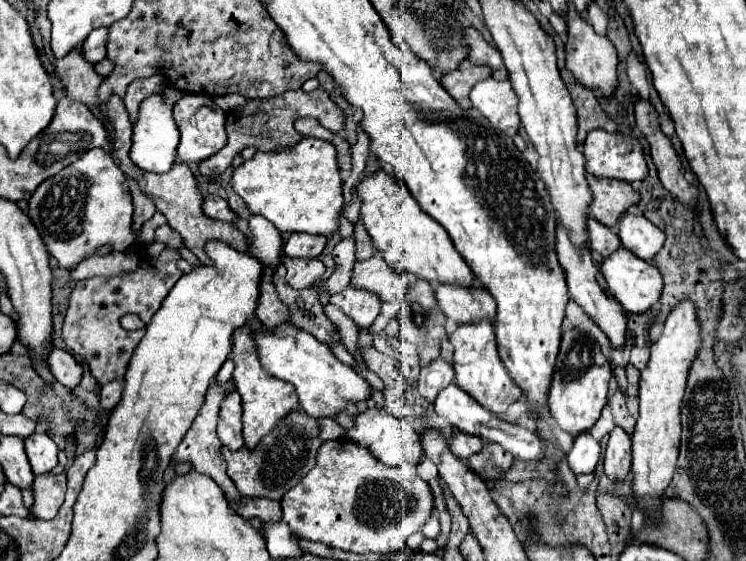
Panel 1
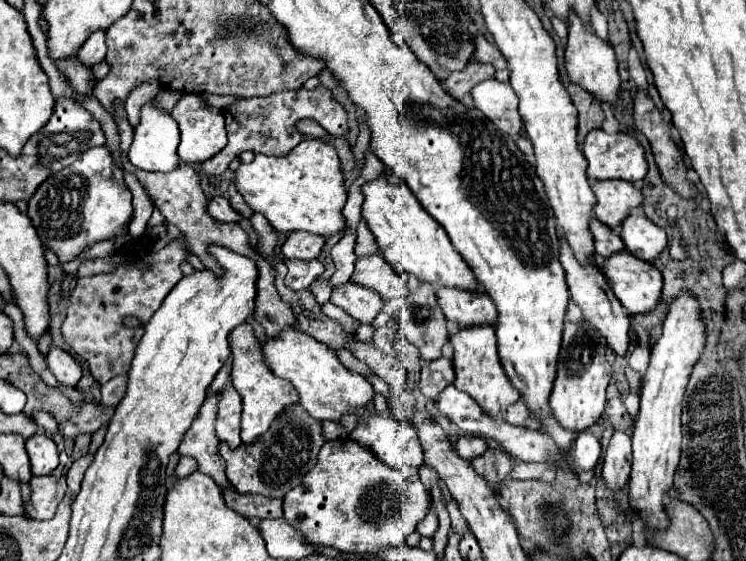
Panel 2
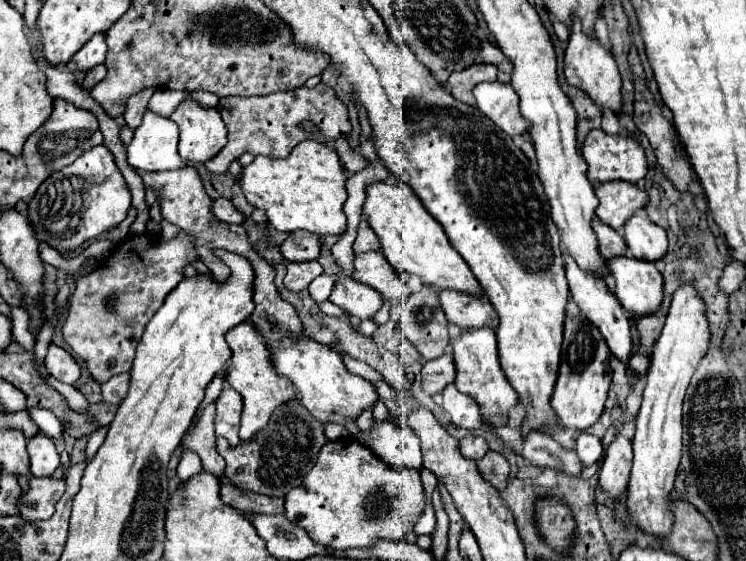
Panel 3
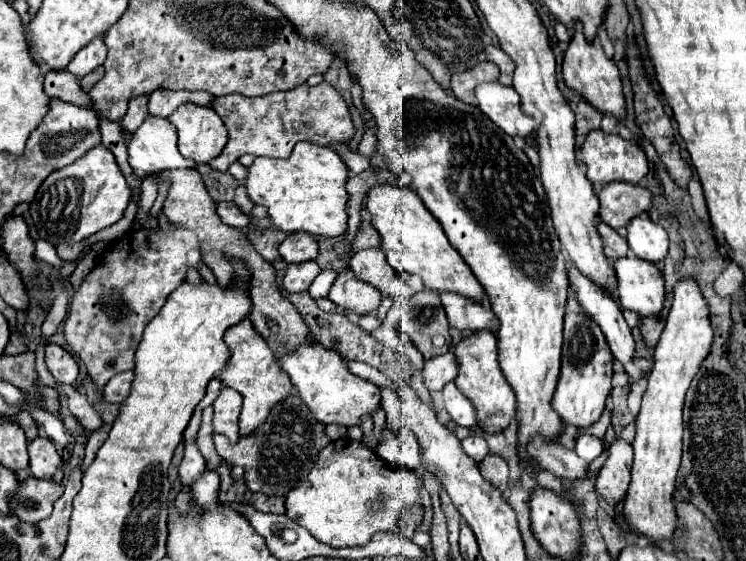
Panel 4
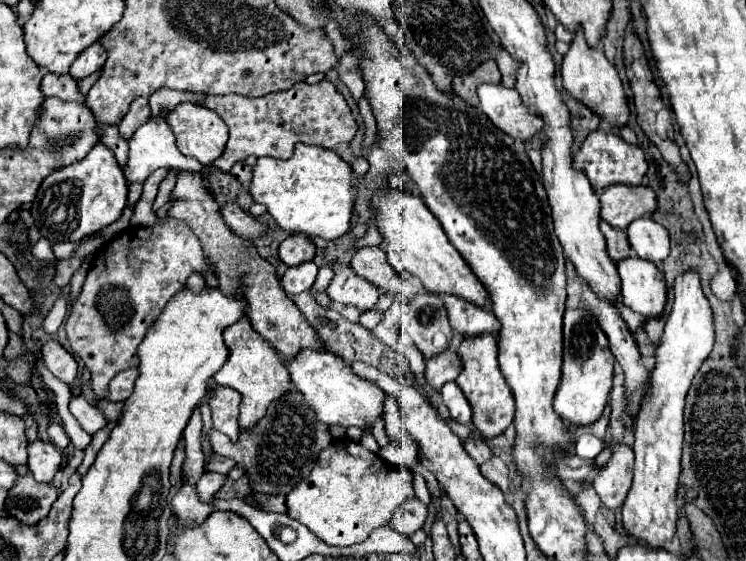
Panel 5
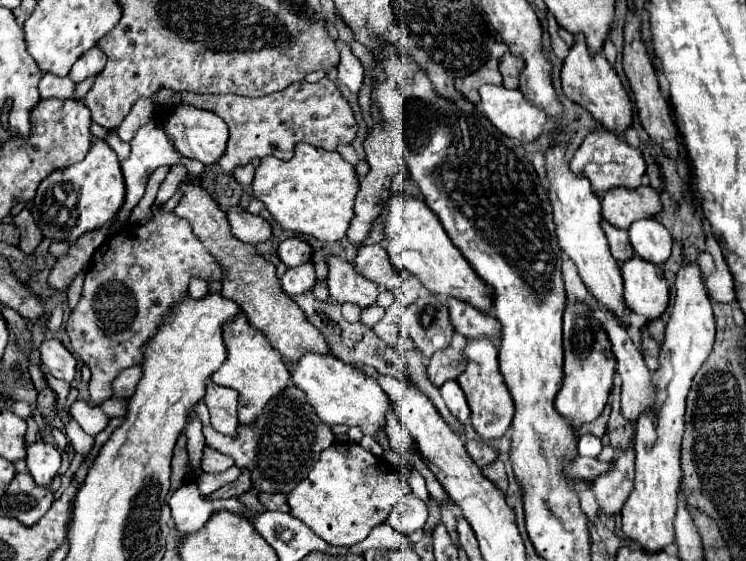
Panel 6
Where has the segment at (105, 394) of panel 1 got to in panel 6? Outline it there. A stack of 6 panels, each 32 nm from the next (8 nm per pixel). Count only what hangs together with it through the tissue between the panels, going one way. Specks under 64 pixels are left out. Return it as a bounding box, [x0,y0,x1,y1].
[112,366,142,398]

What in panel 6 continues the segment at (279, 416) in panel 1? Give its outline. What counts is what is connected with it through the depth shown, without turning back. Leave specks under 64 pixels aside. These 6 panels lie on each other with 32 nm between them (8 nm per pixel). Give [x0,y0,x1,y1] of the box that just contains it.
[212,314,292,426]

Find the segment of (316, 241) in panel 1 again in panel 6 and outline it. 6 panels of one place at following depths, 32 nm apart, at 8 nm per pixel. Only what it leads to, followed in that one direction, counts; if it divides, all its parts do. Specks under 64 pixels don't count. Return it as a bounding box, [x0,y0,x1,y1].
[278,236,312,268]

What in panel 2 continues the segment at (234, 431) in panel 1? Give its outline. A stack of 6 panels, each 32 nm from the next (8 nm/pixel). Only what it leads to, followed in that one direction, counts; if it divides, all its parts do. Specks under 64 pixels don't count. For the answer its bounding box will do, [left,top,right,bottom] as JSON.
[216,384,242,450]

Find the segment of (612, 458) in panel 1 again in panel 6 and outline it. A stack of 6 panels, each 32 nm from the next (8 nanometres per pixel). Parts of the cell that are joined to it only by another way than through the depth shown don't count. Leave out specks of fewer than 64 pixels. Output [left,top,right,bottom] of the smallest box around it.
[592,450,634,514]

